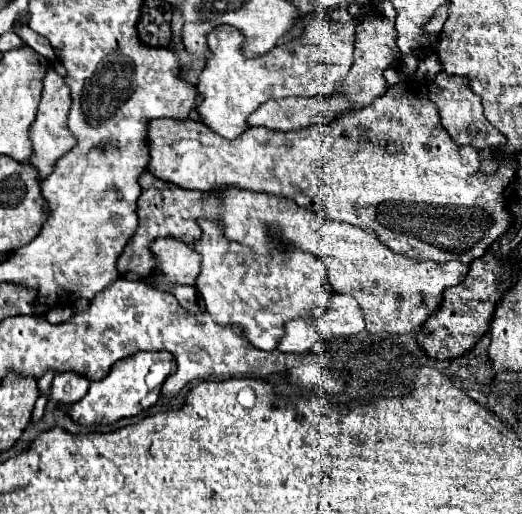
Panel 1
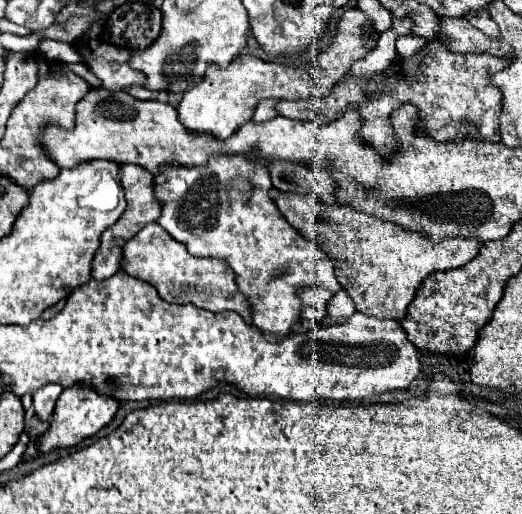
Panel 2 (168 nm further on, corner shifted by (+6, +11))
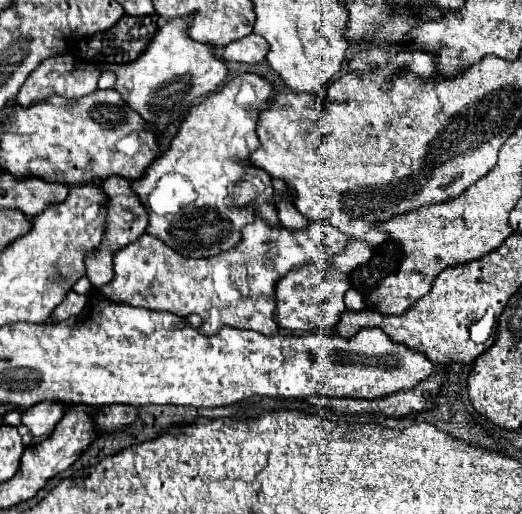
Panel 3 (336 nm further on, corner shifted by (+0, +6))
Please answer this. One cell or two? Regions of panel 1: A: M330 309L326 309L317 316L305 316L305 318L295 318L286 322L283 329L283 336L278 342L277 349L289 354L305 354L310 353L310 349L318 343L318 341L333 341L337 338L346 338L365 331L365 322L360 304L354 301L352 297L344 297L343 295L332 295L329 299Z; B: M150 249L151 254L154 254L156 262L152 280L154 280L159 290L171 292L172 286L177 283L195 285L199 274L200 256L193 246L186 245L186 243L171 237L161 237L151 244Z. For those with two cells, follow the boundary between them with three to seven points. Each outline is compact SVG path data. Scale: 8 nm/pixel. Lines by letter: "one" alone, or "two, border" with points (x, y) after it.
A: one
B: one

